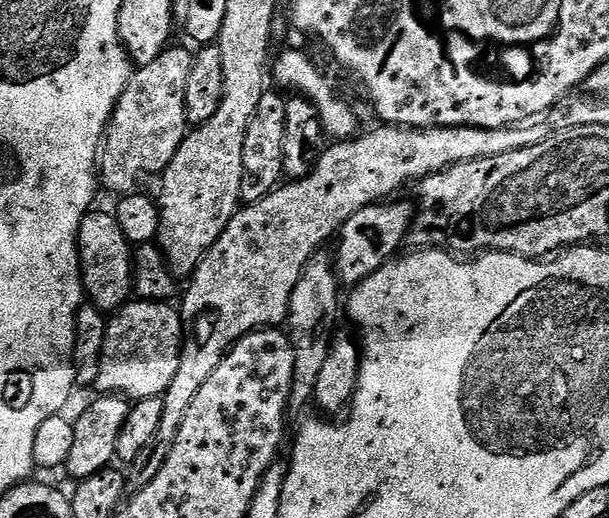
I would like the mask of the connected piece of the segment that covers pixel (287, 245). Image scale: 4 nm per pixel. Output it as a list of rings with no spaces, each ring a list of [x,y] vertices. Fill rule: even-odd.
[[[381,124],[378,125],[378,130],[373,130],[370,134],[363,135],[364,133],[362,133],[360,136],[355,136],[350,140],[334,141],[332,145],[322,150],[320,158],[315,163],[315,169],[312,173],[306,175],[305,178],[290,181],[288,183],[290,186],[288,186],[288,184],[282,185],[280,188],[274,190],[273,193],[268,194],[263,200],[242,205],[240,209],[238,209],[235,217],[231,220],[231,224],[223,232],[223,236],[219,236],[217,243],[206,252],[204,260],[200,262],[197,269],[193,271],[191,277],[188,279],[188,282],[190,281],[189,291],[185,294],[185,303],[180,303],[179,306],[179,313],[182,319],[187,323],[187,337],[184,339],[181,350],[179,372],[175,372],[175,380],[171,380],[171,384],[165,389],[163,395],[165,399],[165,408],[163,410],[163,416],[161,417],[161,423],[159,424],[157,439],[137,457],[136,462],[132,463],[131,470],[133,470],[133,475],[131,473],[128,475],[128,485],[130,487],[135,486],[134,488],[142,488],[155,480],[155,476],[159,470],[163,468],[163,464],[173,448],[173,441],[179,436],[179,430],[183,424],[183,420],[187,416],[187,408],[191,408],[191,400],[195,400],[196,394],[199,393],[199,388],[203,388],[203,384],[207,384],[207,380],[211,377],[211,372],[215,372],[215,368],[219,368],[219,364],[225,359],[225,355],[228,354],[241,339],[246,338],[248,334],[252,334],[254,331],[262,328],[280,327],[282,323],[288,319],[291,294],[295,292],[295,286],[299,284],[299,280],[305,275],[305,269],[307,269],[314,259],[318,257],[317,249],[319,249],[333,233],[334,237],[349,218],[355,216],[355,214],[365,206],[371,206],[374,203],[384,203],[386,200],[392,199],[394,197],[392,194],[395,193],[396,190],[403,189],[408,182],[410,182],[410,184],[416,184],[423,178],[429,178],[432,174],[439,174],[444,170],[449,170],[453,166],[459,166],[464,162],[475,162],[477,160],[483,160],[484,158],[494,158],[495,156],[503,156],[505,152],[515,152],[523,148],[542,145],[543,138],[541,138],[541,130],[539,127],[533,125],[537,124],[518,124],[515,126],[507,126],[503,129],[475,128],[474,126],[436,126],[430,130],[419,130],[416,128],[406,128],[404,126]]]

